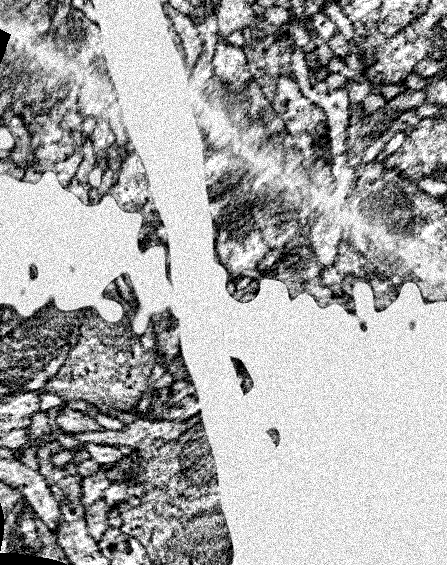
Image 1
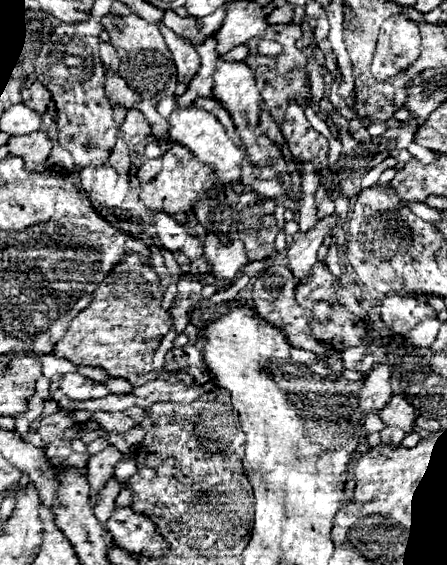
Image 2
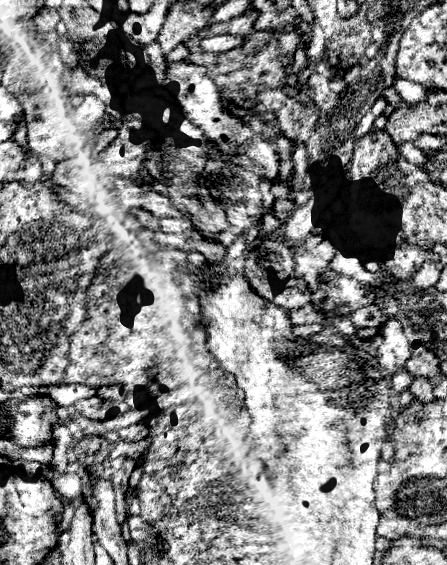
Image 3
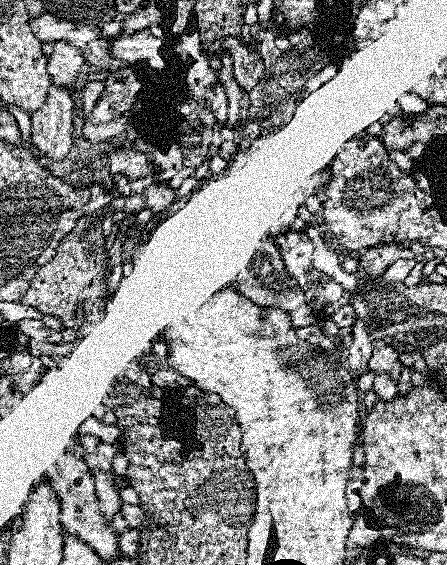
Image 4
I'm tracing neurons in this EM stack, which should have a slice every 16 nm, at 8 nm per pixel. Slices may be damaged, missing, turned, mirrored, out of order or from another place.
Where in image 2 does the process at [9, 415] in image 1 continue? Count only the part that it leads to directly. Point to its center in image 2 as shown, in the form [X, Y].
[5, 390]

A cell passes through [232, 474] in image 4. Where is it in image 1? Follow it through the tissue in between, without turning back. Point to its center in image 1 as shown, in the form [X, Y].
[185, 524]

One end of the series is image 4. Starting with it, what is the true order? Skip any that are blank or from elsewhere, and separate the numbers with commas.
4, 3, 2, 1

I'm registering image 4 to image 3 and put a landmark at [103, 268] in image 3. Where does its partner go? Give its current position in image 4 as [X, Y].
[75, 229]

